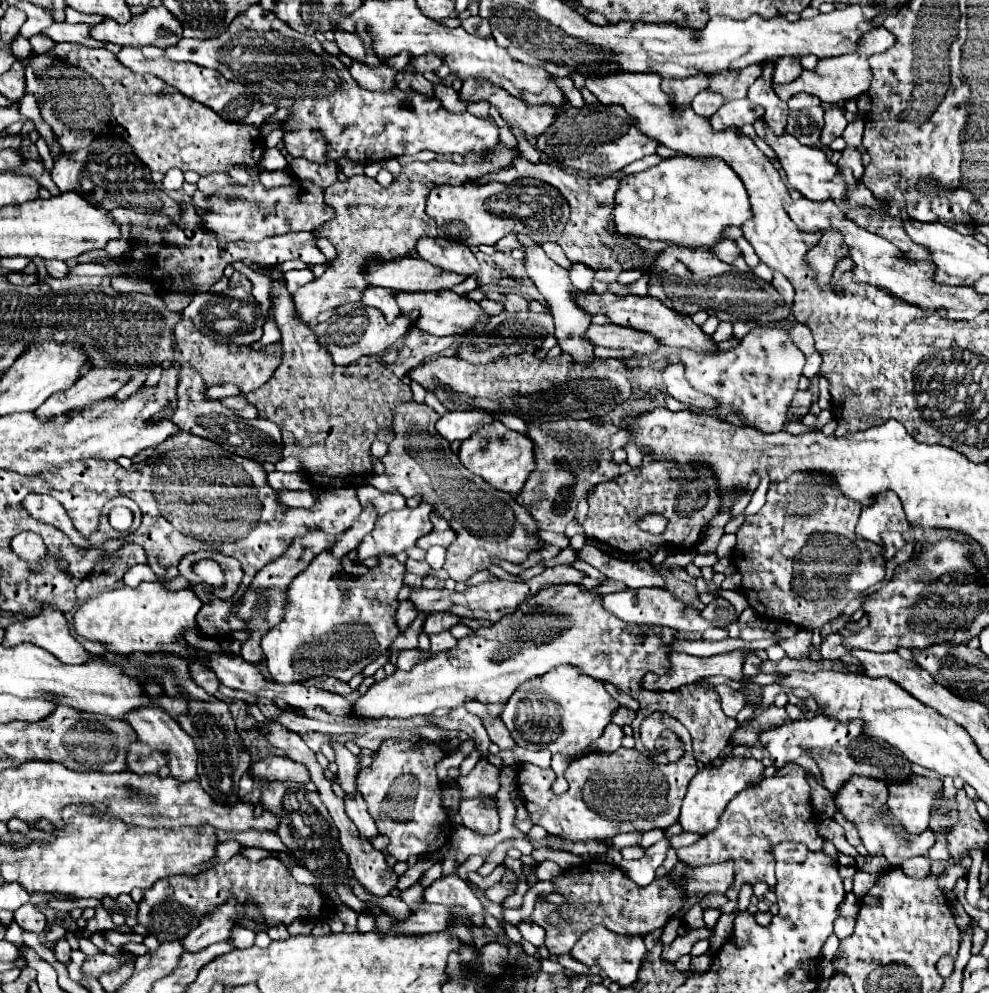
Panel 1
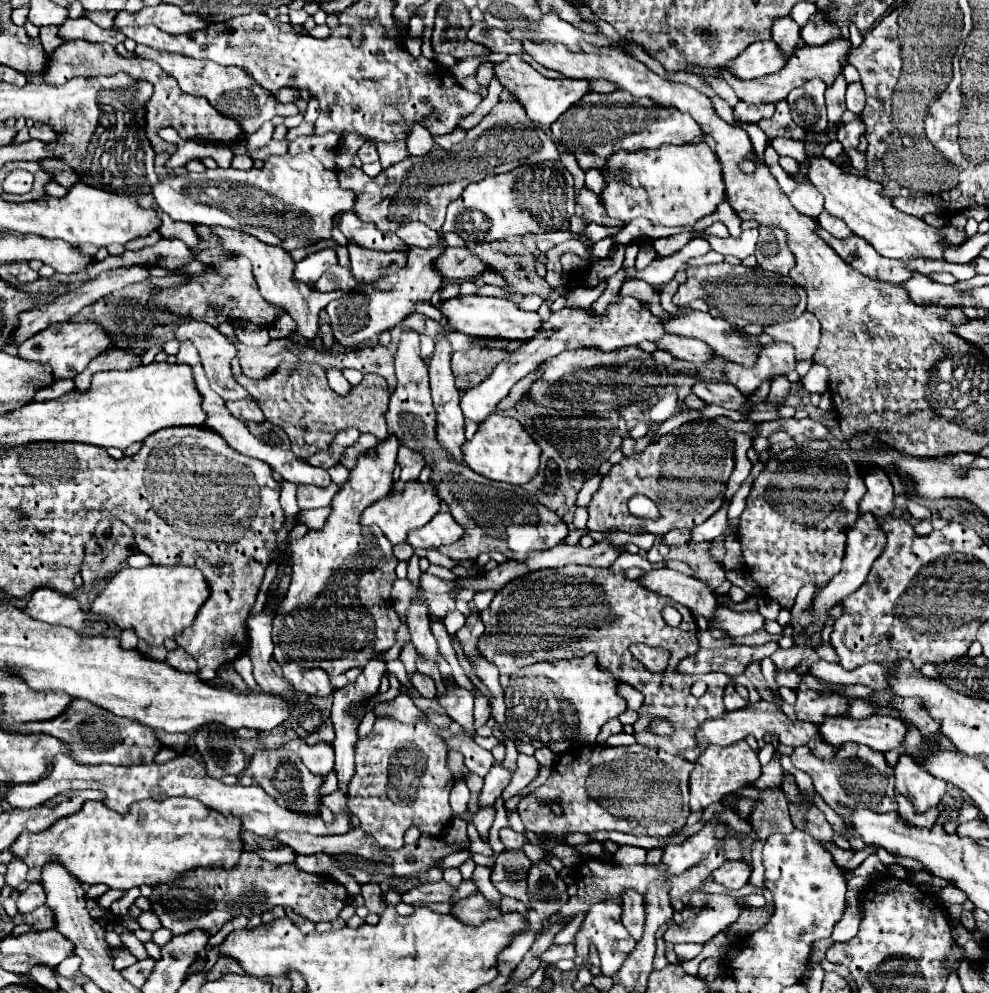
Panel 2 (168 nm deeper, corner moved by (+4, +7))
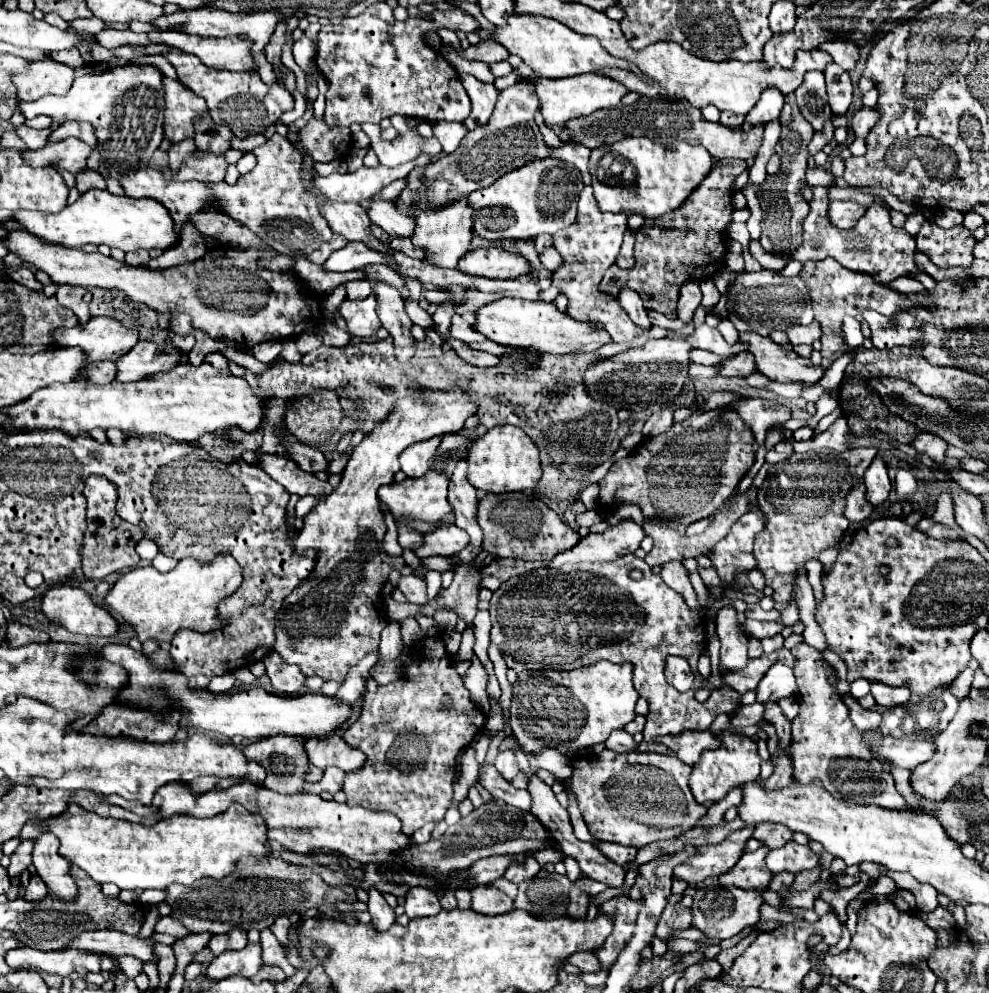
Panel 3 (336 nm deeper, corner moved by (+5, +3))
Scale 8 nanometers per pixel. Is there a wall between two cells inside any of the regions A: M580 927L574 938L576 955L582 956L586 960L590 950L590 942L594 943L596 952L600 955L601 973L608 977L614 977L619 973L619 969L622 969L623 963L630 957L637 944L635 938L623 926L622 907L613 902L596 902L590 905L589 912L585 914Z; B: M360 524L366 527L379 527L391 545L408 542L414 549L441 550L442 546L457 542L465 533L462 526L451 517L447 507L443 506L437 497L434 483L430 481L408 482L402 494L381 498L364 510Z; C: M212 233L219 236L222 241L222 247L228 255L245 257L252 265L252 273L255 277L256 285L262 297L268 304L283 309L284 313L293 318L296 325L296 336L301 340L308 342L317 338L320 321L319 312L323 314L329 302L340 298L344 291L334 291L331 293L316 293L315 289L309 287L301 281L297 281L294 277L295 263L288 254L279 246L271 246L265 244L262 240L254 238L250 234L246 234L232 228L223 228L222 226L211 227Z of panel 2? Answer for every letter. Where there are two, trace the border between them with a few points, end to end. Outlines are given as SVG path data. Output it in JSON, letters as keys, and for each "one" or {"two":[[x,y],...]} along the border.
{"A":"one","B":{"two":[[443,506],[425,525],[413,528],[407,535],[406,541]]},"C":"one"}

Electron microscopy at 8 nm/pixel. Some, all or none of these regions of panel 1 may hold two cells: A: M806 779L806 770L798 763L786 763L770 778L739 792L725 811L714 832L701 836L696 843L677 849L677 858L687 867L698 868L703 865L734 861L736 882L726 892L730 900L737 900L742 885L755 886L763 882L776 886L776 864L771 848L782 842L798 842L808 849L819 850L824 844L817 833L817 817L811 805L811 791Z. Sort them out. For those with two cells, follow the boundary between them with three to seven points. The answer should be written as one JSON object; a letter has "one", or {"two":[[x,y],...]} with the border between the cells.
{"A":"one"}

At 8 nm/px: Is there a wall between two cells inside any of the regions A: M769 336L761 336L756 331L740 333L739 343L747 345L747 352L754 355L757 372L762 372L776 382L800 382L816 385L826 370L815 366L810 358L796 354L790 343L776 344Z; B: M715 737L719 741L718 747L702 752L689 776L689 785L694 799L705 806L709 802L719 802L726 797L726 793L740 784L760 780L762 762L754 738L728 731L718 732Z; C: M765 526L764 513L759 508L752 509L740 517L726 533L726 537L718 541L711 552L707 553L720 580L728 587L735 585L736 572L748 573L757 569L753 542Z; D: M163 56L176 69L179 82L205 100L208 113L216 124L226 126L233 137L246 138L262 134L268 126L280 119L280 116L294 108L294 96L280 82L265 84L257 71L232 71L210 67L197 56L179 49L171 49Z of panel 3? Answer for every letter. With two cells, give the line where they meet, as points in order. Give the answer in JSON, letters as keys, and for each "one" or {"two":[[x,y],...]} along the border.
{"A":"one","B":"one","C":"one","D":"one"}

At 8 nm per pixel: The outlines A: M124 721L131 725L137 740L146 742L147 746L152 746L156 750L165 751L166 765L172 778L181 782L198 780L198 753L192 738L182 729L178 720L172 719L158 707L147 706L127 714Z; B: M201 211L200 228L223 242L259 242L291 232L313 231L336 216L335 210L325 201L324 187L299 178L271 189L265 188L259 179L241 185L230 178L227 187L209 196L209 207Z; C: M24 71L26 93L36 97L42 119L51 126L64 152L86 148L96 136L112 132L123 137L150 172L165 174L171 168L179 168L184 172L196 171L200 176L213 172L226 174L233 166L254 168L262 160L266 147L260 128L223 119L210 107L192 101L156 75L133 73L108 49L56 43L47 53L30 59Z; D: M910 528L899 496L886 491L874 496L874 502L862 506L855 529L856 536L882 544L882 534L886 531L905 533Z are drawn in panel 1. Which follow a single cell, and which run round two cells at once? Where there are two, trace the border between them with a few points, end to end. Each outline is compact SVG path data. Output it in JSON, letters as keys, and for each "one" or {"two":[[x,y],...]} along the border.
{"A":"one","B":"one","C":"one","D":"one"}

